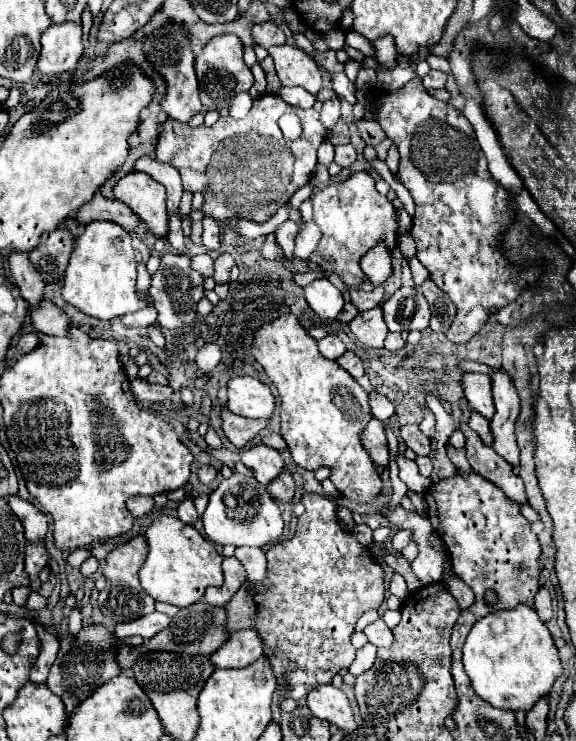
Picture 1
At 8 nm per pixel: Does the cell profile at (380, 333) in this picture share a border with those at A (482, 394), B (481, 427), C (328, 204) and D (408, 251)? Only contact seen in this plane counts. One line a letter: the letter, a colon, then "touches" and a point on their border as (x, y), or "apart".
A: apart
B: apart
C: touches (370, 308)
D: apart

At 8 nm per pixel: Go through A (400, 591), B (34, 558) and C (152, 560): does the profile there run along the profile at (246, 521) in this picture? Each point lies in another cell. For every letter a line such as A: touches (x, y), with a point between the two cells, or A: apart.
A: apart
B: apart
C: touches (209, 539)

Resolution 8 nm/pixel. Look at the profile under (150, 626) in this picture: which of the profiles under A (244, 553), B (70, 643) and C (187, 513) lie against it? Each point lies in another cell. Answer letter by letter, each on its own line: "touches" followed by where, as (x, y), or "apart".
A: apart
B: touches (117, 635)
C: apart

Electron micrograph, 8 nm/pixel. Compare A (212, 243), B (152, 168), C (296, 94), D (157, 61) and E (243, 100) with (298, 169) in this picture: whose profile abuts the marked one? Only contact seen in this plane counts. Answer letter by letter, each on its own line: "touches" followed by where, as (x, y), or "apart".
A: touches (212, 217)
B: touches (172, 167)
C: touches (292, 104)
D: touches (175, 118)
E: touches (245, 115)

